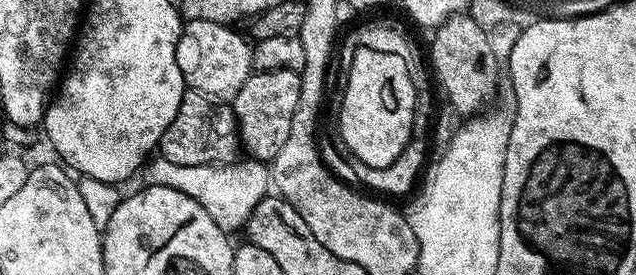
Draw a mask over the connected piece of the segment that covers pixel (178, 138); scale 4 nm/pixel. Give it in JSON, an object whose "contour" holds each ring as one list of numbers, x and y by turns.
{"contour":[[186,88,179,111,175,111,175,119,171,119,171,127,167,127,161,136,160,156,180,165,227,165,236,162,237,153,241,152,241,137,237,133,237,120,232,108]]}

